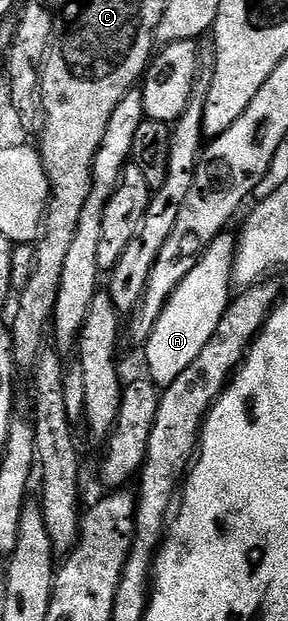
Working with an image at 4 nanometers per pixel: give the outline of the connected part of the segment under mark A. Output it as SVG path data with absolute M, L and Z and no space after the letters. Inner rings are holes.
M222 234L211 242L211 246L203 254L203 258L179 282L175 294L167 302L163 314L159 314L159 322L155 322L155 330L151 330L151 338L143 346L145 360L149 363L148 379L158 386L167 386L199 358L203 346L211 342L211 334L215 334L215 326L229 309L231 285L233 284L233 260L238 250L236 235Z

